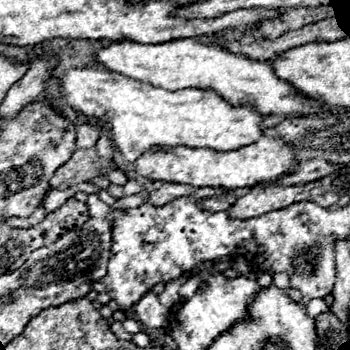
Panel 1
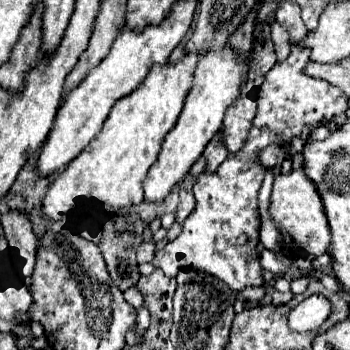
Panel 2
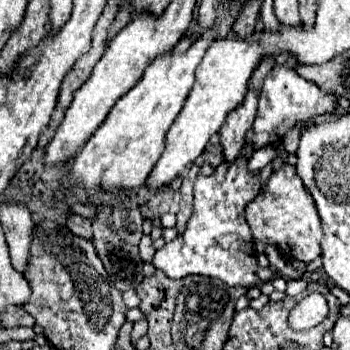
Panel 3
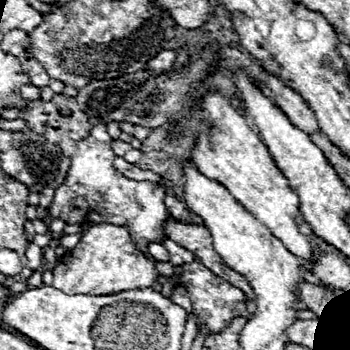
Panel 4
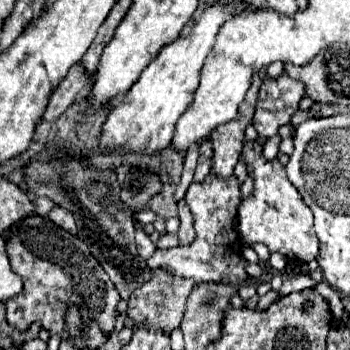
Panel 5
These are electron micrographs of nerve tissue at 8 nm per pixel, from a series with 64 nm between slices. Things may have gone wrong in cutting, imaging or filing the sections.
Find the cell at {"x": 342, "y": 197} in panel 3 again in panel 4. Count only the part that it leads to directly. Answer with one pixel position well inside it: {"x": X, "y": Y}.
{"x": 132, "y": 341}

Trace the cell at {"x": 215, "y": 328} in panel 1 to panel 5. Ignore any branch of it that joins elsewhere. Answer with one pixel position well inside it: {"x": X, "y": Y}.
{"x": 275, "y": 215}

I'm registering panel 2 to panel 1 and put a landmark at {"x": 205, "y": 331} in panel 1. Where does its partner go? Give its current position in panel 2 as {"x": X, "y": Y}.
{"x": 325, "y": 226}

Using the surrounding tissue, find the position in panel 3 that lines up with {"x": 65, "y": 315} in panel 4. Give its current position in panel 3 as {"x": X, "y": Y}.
{"x": 342, "y": 237}

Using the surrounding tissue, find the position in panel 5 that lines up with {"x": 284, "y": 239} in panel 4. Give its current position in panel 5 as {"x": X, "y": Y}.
{"x": 203, "y": 52}

